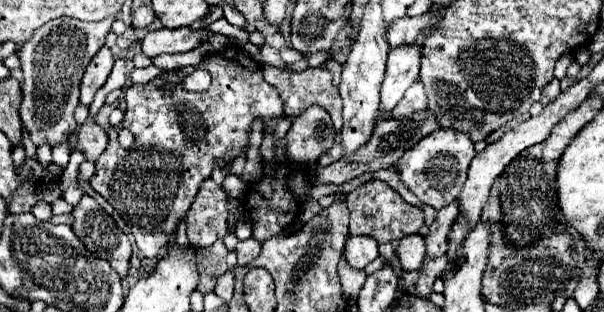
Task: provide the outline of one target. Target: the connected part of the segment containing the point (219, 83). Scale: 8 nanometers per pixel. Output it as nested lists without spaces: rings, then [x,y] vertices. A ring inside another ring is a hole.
[[[228,47],[222,53],[210,55],[206,61],[198,65],[200,69],[206,69],[212,75],[212,83],[202,93],[190,93],[186,91],[178,81],[188,77],[196,67],[184,67],[178,73],[166,73],[148,85],[132,85],[126,91],[126,115],[124,121],[108,129],[108,147],[96,161],[96,173],[90,179],[90,185],[96,193],[100,193],[128,223],[136,245],[144,257],[156,257],[160,249],[168,245],[168,237],[172,237],[172,229],[176,229],[180,217],[186,215],[190,209],[196,189],[200,187],[200,181],[204,177],[210,177],[214,167],[232,163],[238,155],[246,153],[248,143],[248,129],[254,119],[262,119],[264,123],[270,123],[270,119],[284,117],[284,103],[278,95],[278,91],[268,85],[262,77],[262,65],[250,59],[240,47]],[[162,79],[172,81],[168,83],[170,93],[164,93]],[[128,129],[134,135],[132,149],[140,153],[128,153],[118,143],[118,131]]]

